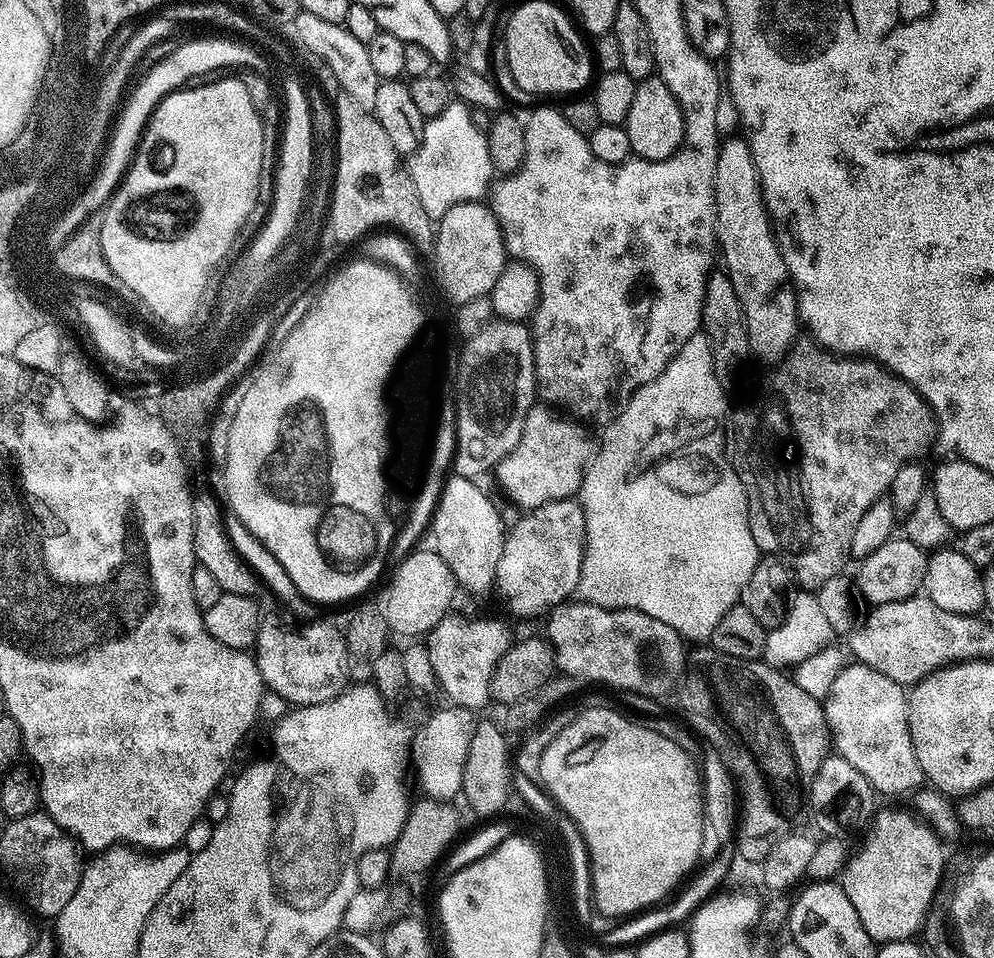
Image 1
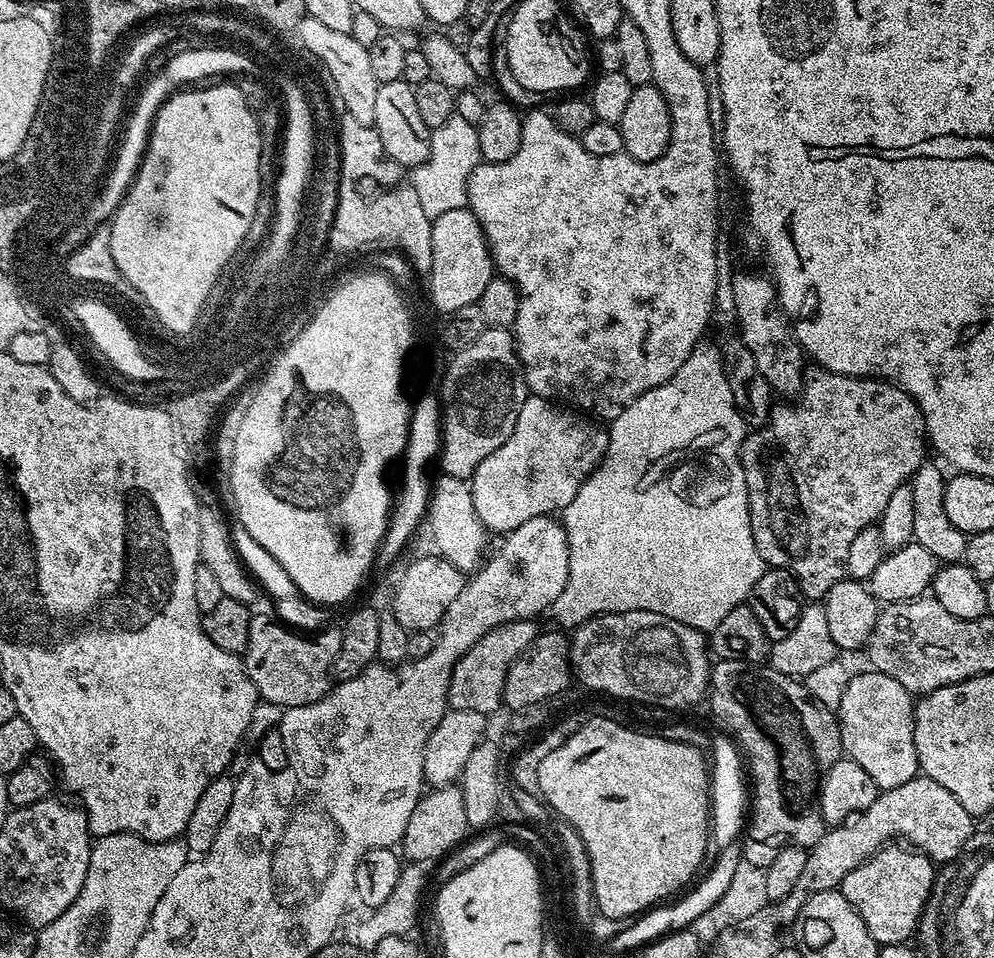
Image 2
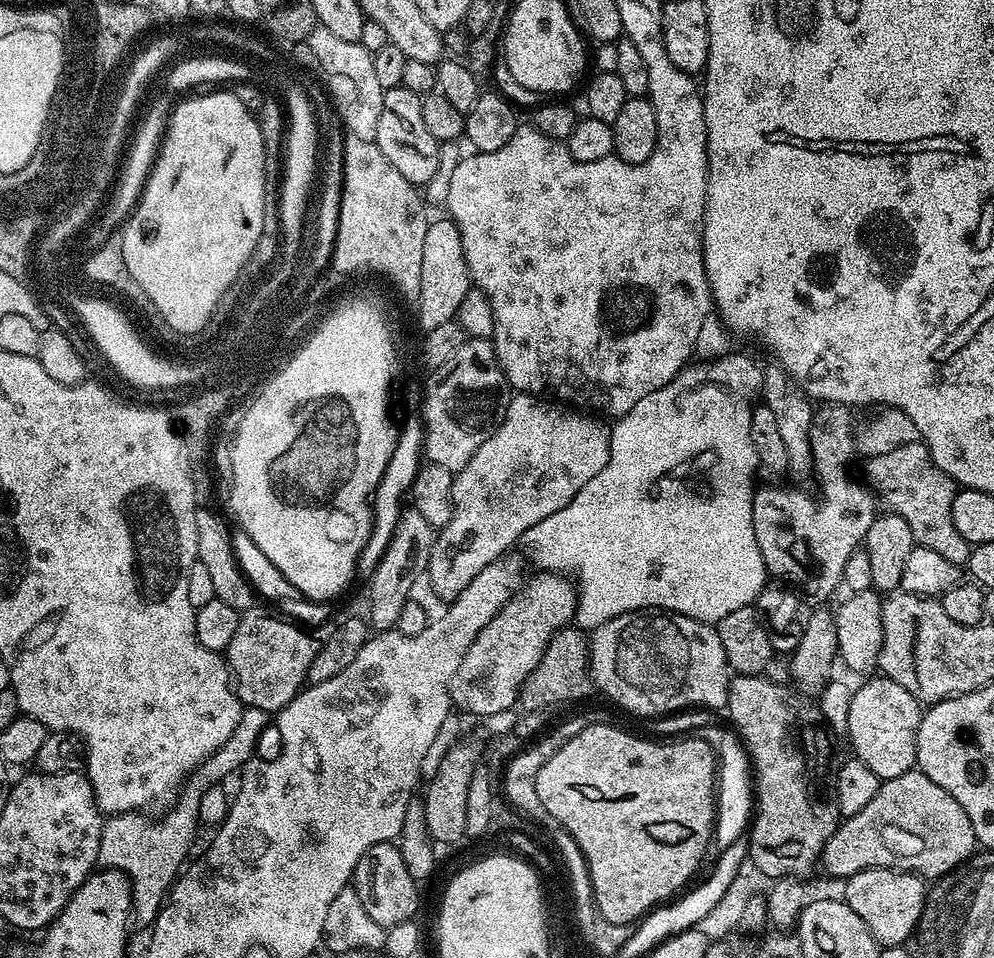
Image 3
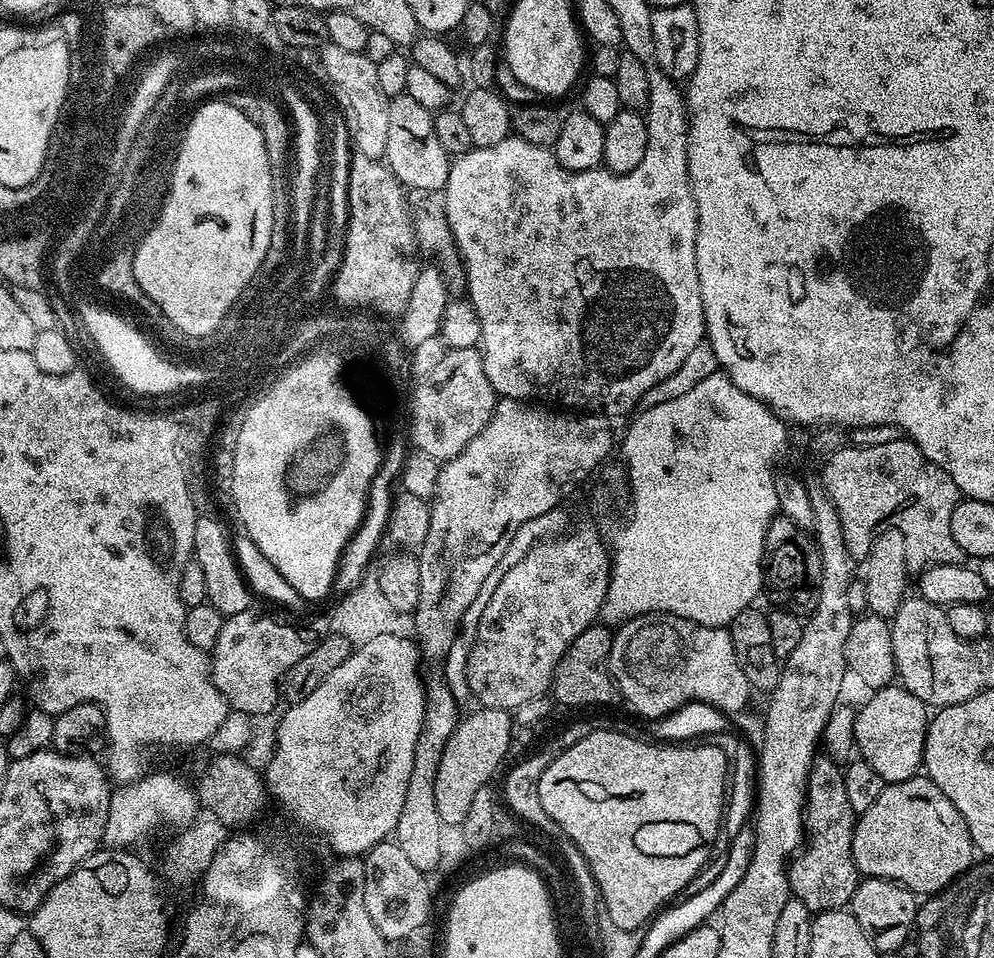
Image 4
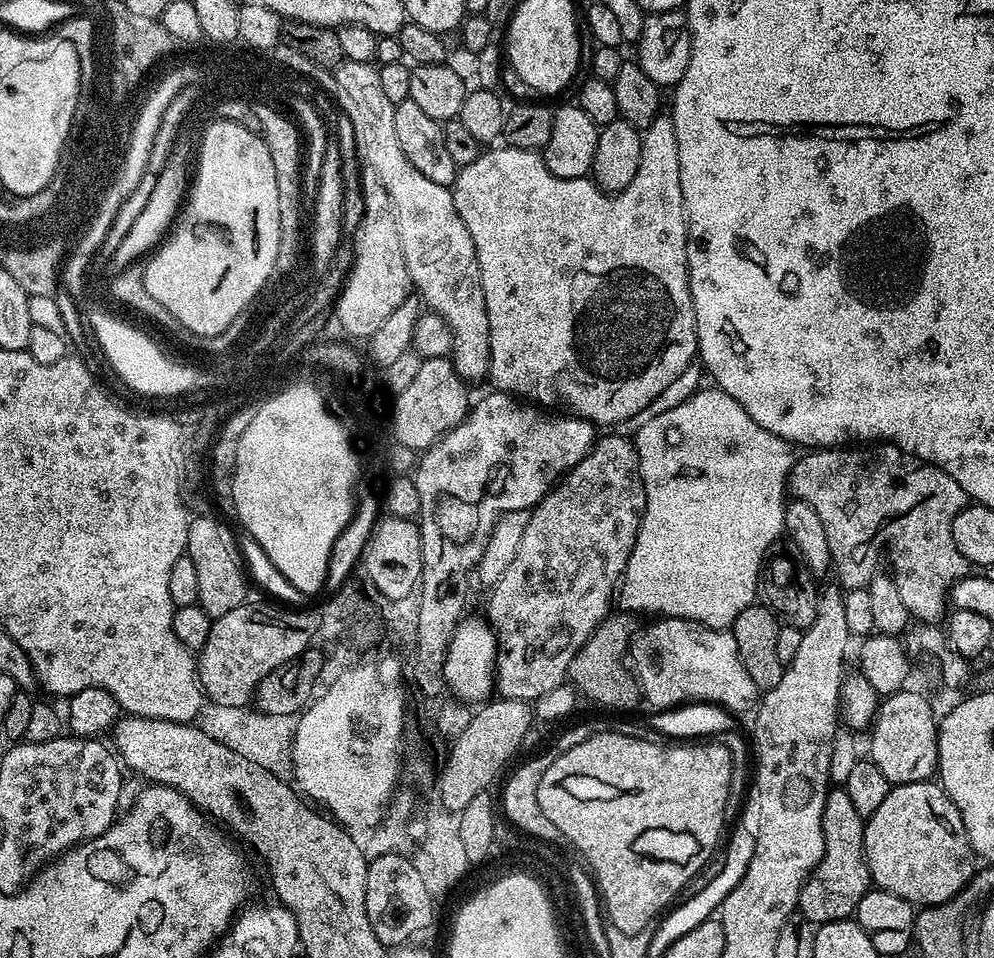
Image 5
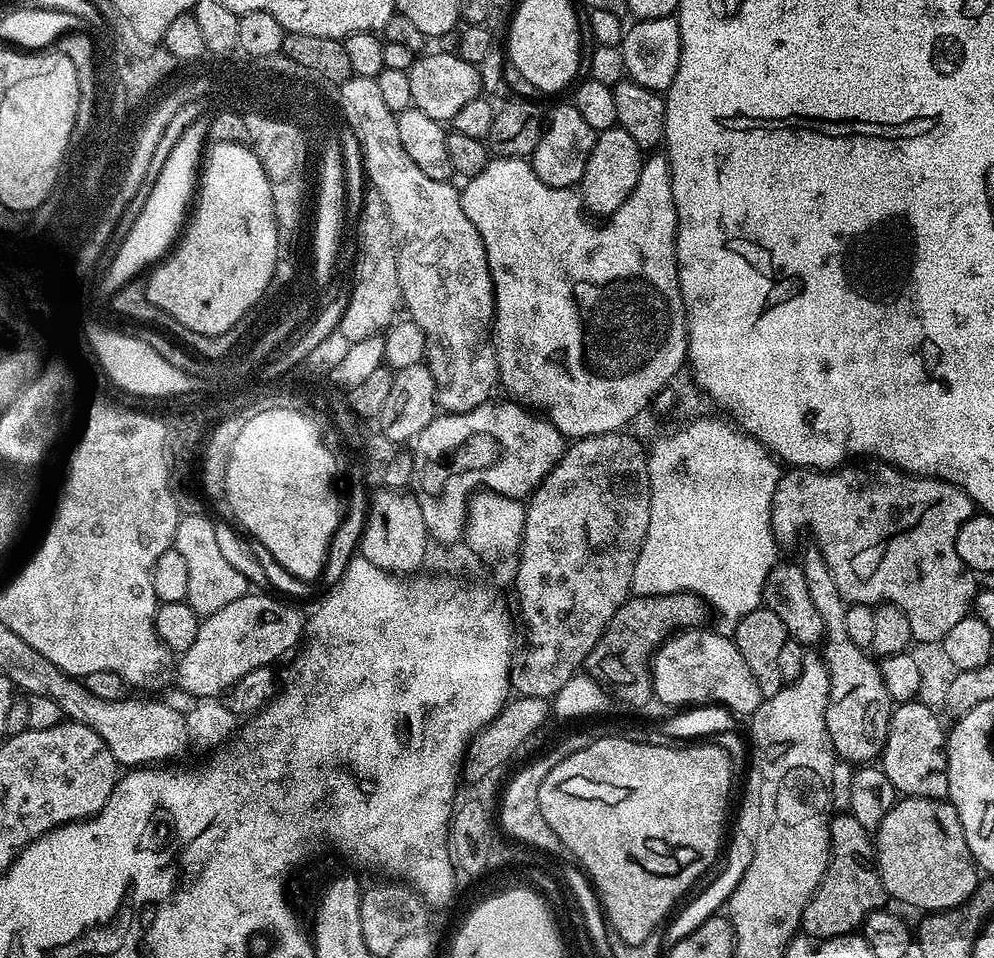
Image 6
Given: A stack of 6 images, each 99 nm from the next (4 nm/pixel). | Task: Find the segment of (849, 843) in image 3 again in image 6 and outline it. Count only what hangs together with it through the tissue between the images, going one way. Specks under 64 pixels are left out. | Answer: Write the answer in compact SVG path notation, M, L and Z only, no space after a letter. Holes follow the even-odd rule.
M904 796L897 799L892 809L874 829L875 864L881 885L889 897L901 900L912 908L924 908L925 913L941 912L962 903L978 883L978 865L966 846L966 834L956 813L956 807L947 799L931 800L925 796Z

